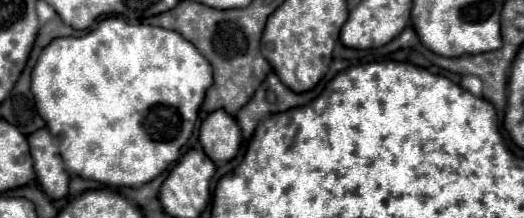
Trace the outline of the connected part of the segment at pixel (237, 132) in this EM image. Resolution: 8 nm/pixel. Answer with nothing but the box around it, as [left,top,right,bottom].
[199,109,241,163]

